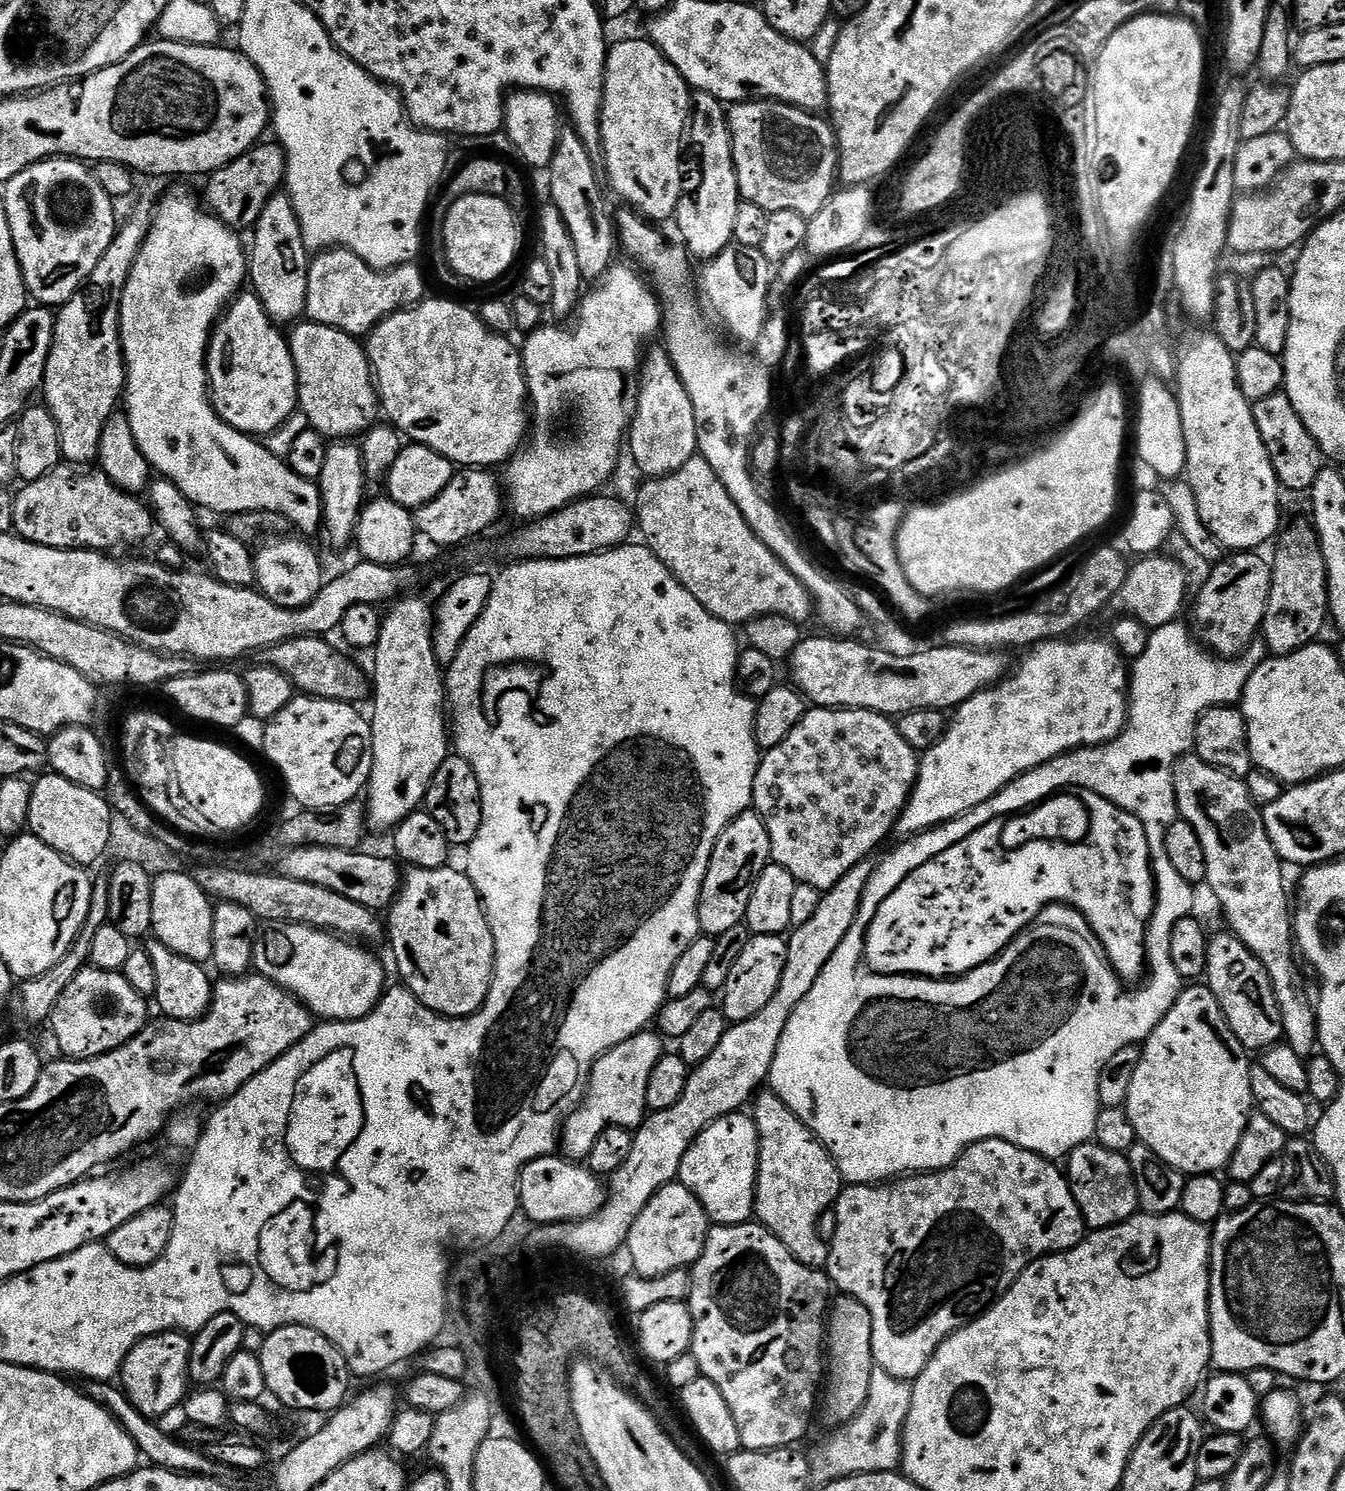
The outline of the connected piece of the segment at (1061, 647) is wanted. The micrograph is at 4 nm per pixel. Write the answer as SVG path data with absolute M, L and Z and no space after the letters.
M1061 638L1058 640L1045 640L1043 644L1035 645L1027 653L1028 656L1020 665L1013 667L1005 675L999 684L994 684L990 688L984 688L978 694L974 694L966 702L962 702L959 708L951 713L947 721L944 732L932 747L926 749L919 757L920 768L916 772L916 784L912 787L910 798L898 818L894 832L897 837L907 838L917 836L919 832L925 832L931 828L936 828L940 824L950 822L986 802L986 798L994 798L1010 782L1014 782L1022 774L1050 762L1054 758L1064 756L1068 752L1074 752L1078 748L1097 748L1100 744L1109 744L1115 740L1123 730L1128 718L1128 682L1130 679L1130 668L1123 656L1112 647L1107 639L1104 640L1072 640L1076 638Z

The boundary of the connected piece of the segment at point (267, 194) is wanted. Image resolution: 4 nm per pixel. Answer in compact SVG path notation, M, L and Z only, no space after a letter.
M271 143L257 144L225 168L220 168L207 177L208 189L204 192L203 203L207 211L219 218L226 227L233 230L251 229L258 222L266 202L270 202L270 198L281 191L288 171L288 157L279 143Z

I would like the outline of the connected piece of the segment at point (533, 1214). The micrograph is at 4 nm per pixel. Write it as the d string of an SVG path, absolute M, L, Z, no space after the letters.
M560 1154L534 1158L534 1162L520 1171L516 1189L520 1195L519 1211L526 1219L533 1220L531 1223L536 1226L585 1220L594 1215L606 1199L606 1188L601 1177L583 1163L573 1162Z

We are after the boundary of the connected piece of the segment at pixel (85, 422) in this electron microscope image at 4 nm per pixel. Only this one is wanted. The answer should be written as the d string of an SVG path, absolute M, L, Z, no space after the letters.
M140 204L116 229L114 242L110 242L110 250L102 254L98 266L94 266L94 274L87 284L75 292L55 313L54 342L46 362L44 383L42 385L43 403L50 410L54 422L58 422L60 435L60 455L69 465L93 463L99 454L99 439L103 428L117 411L124 394L124 351L120 348L120 299L126 286L126 278L130 278L130 270L134 266L134 258L138 258L138 250L152 229L153 205Z

